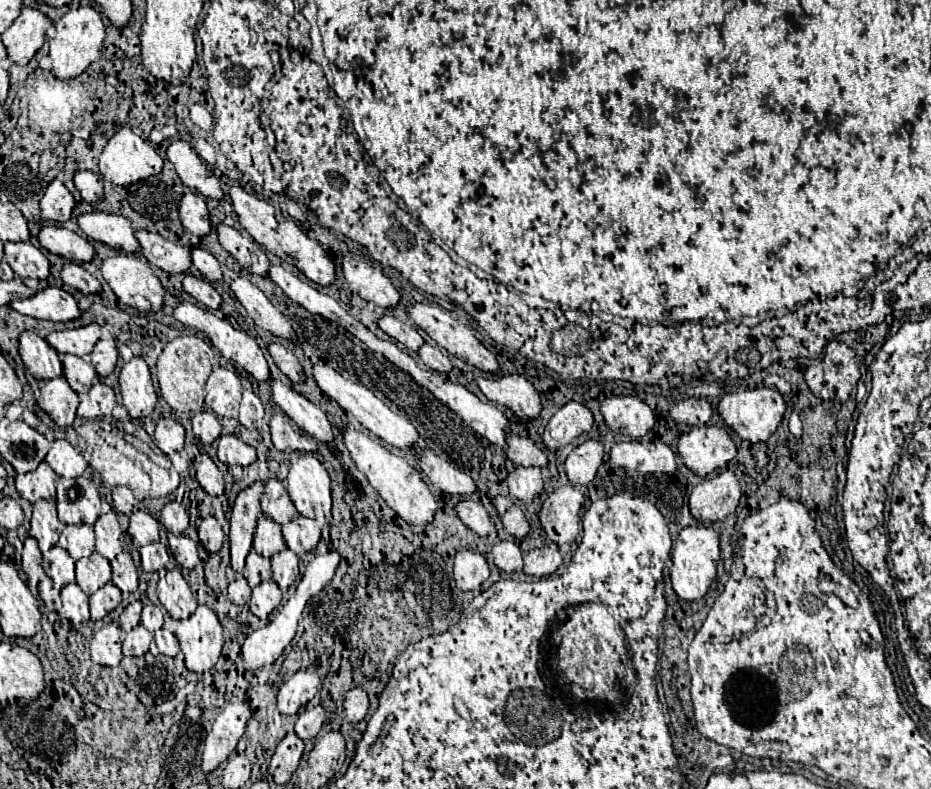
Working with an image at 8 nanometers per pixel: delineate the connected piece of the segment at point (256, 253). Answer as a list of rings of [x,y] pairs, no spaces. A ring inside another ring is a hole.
[[[223,223],[217,227],[217,233],[219,233],[219,243],[241,263],[241,267],[245,267],[253,275],[267,277],[271,263],[267,259],[265,249],[259,243],[255,243],[243,231],[237,231]]]

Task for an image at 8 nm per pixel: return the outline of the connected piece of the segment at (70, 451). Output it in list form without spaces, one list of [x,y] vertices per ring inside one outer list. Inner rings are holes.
[[[65,439],[53,441],[45,463],[59,475],[59,477],[81,477],[87,469],[87,461],[79,451],[73,449],[73,445]]]

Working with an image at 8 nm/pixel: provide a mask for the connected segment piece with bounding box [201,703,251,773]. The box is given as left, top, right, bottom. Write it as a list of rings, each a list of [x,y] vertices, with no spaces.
[[[229,703],[227,707],[223,707],[203,743],[203,755],[201,755],[203,773],[215,771],[223,761],[227,761],[227,757],[243,737],[249,717],[251,709],[245,703]]]

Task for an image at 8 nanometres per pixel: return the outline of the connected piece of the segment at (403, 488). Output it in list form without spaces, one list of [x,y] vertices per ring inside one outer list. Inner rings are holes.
[[[345,429],[343,443],[349,449],[349,453],[353,455],[351,459],[355,461],[357,469],[369,479],[373,489],[385,499],[385,503],[401,519],[405,519],[411,525],[429,525],[433,521],[433,515],[437,511],[435,497],[431,495],[429,487],[423,483],[423,479],[419,477],[419,473],[413,465],[409,465],[403,457],[391,453],[379,439],[371,439],[369,435],[353,431],[353,429]]]

